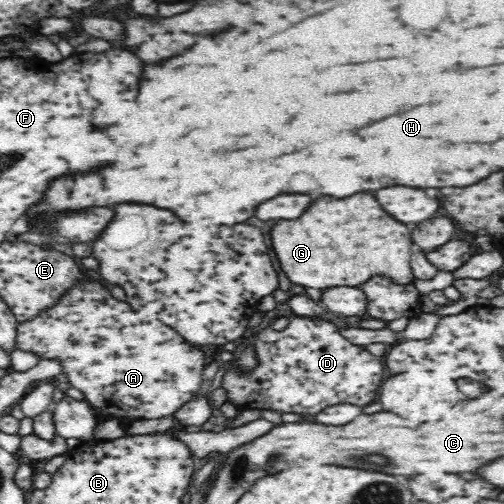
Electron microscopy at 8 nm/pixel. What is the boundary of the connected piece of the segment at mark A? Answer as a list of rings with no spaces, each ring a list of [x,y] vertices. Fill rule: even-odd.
[[[82,276],[78,279],[68,290],[63,291],[61,295],[56,299],[54,304],[46,307],[44,310],[38,311],[32,318],[17,321],[16,336],[14,337],[14,346],[16,350],[22,351],[34,355],[36,359],[40,361],[56,361],[60,365],[60,369],[64,372],[64,376],[68,378],[70,387],[82,392],[85,396],[85,400],[94,407],[94,409],[100,413],[101,418],[118,418],[122,424],[130,424],[134,420],[150,420],[160,419],[171,416],[174,412],[180,410],[181,406],[184,406],[186,402],[194,401],[194,398],[200,396],[202,390],[202,370],[207,365],[207,357],[205,353],[181,335],[178,334],[172,327],[166,325],[166,323],[158,320],[158,318],[150,318],[144,311],[136,310],[126,300],[116,300],[110,293],[108,284],[100,282],[98,278],[92,278],[92,276]]]

